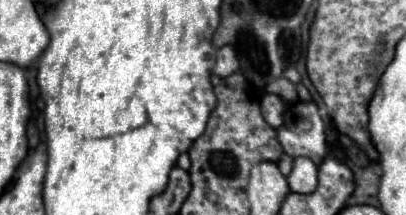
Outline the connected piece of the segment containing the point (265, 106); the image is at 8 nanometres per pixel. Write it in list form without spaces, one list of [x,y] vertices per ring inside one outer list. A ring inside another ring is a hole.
[[[265,94],[261,98],[261,112],[263,118],[273,126],[279,128],[279,124],[283,124],[283,112],[285,112],[285,102],[275,96],[275,94]]]

